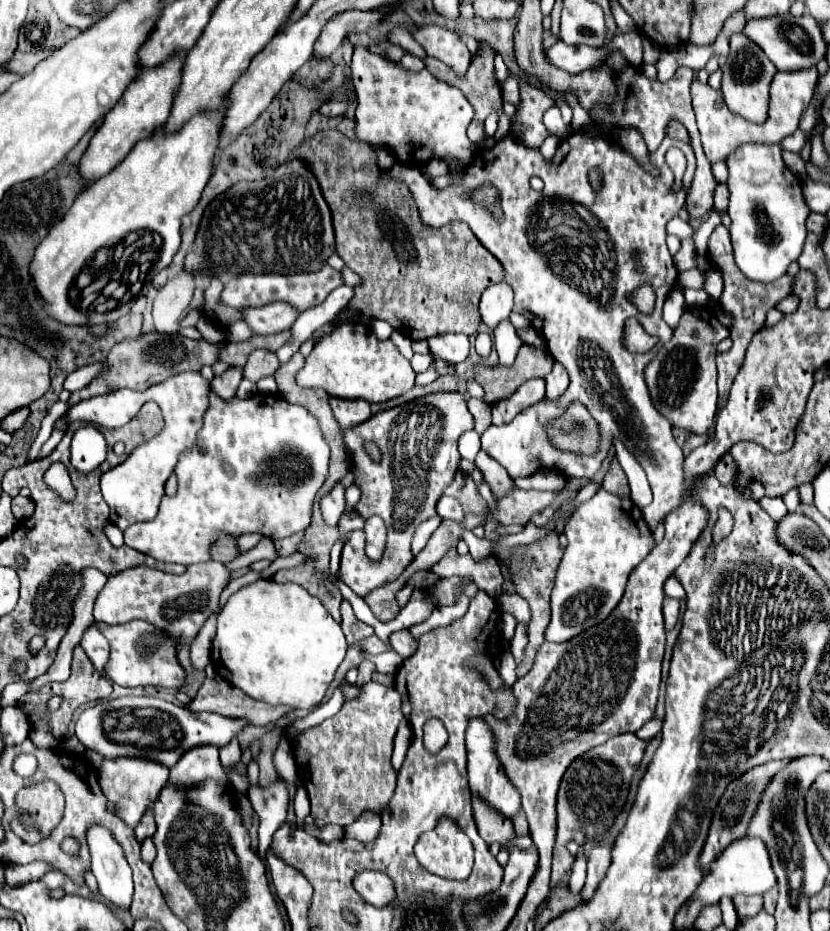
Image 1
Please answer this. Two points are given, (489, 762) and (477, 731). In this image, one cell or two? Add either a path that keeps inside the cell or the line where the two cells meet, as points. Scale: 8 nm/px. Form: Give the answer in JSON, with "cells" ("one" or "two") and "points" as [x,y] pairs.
{"cells":"one","points":[[479,746]]}

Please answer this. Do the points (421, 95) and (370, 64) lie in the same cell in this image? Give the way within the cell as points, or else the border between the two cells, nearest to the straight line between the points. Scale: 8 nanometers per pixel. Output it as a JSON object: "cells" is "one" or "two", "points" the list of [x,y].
{"cells":"one","points":[[408,90]]}

